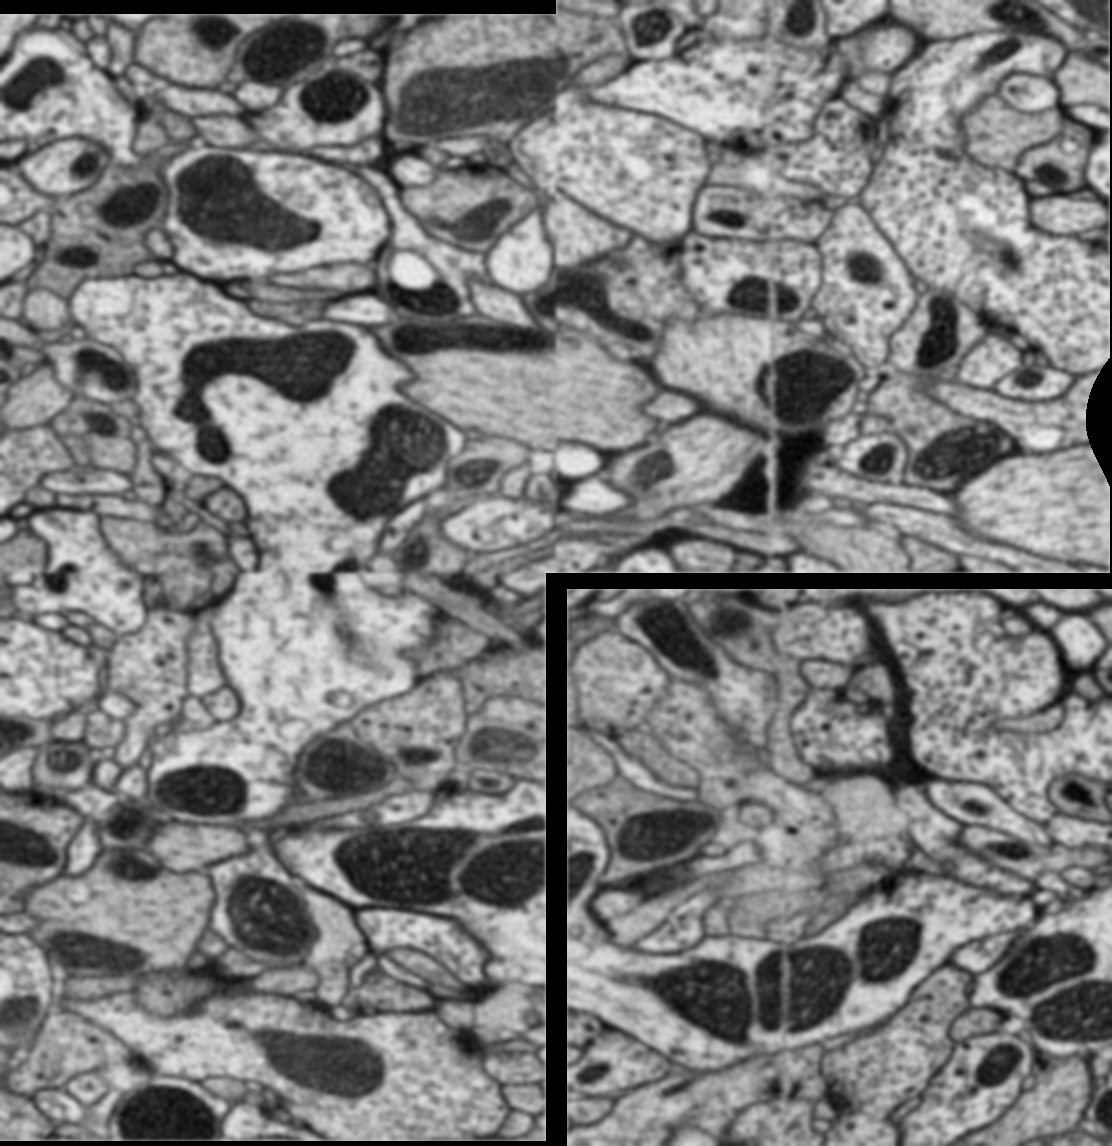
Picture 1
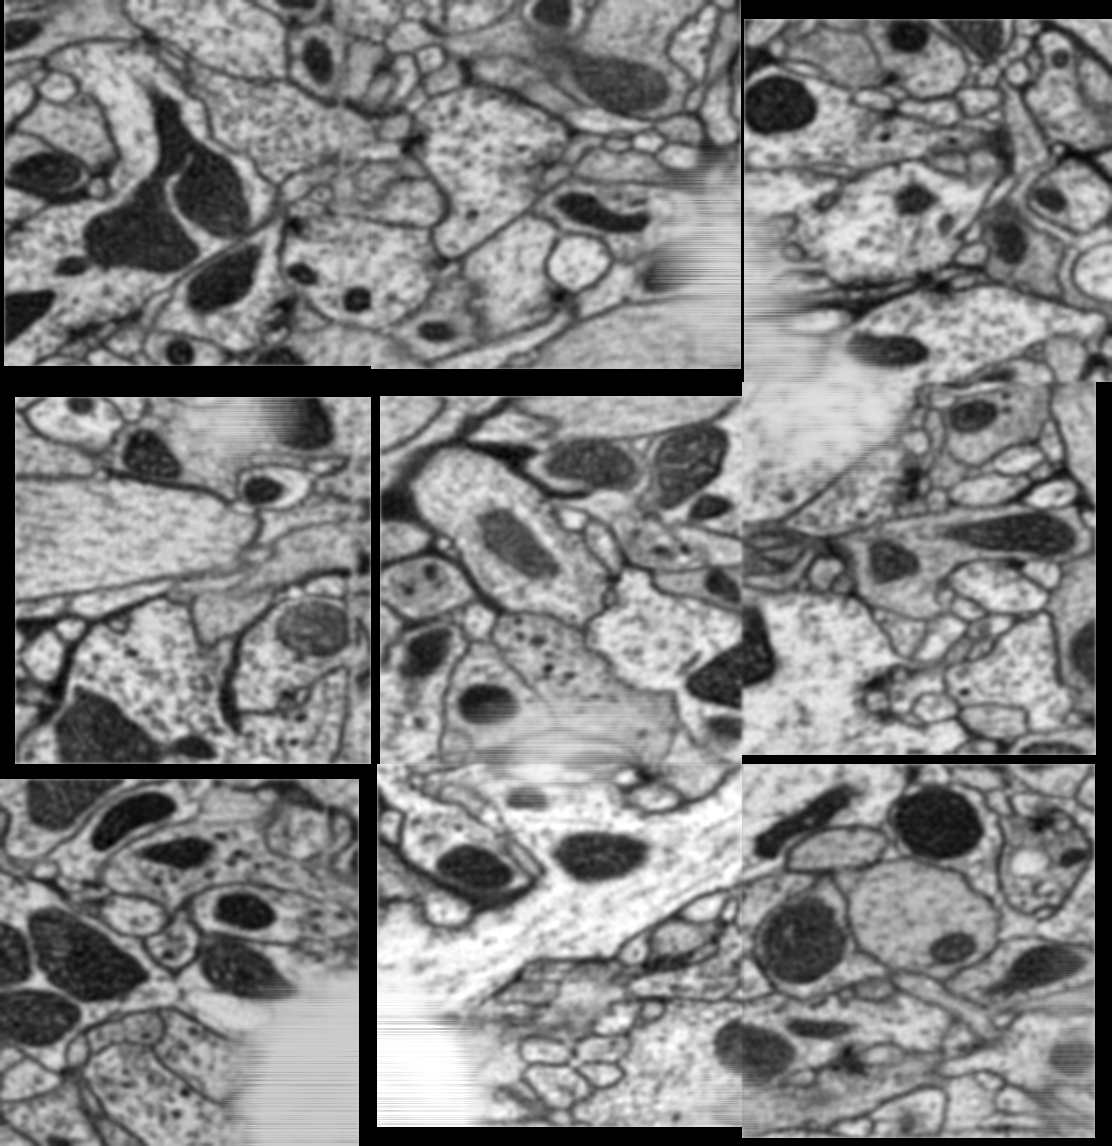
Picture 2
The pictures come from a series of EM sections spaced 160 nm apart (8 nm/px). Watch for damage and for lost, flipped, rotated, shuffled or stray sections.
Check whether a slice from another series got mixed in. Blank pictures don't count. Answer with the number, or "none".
none

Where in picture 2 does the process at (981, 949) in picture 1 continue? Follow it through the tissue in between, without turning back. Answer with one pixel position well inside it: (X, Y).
(176, 946)

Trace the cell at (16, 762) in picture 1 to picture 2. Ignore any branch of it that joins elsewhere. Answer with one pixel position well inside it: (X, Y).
(1021, 671)

